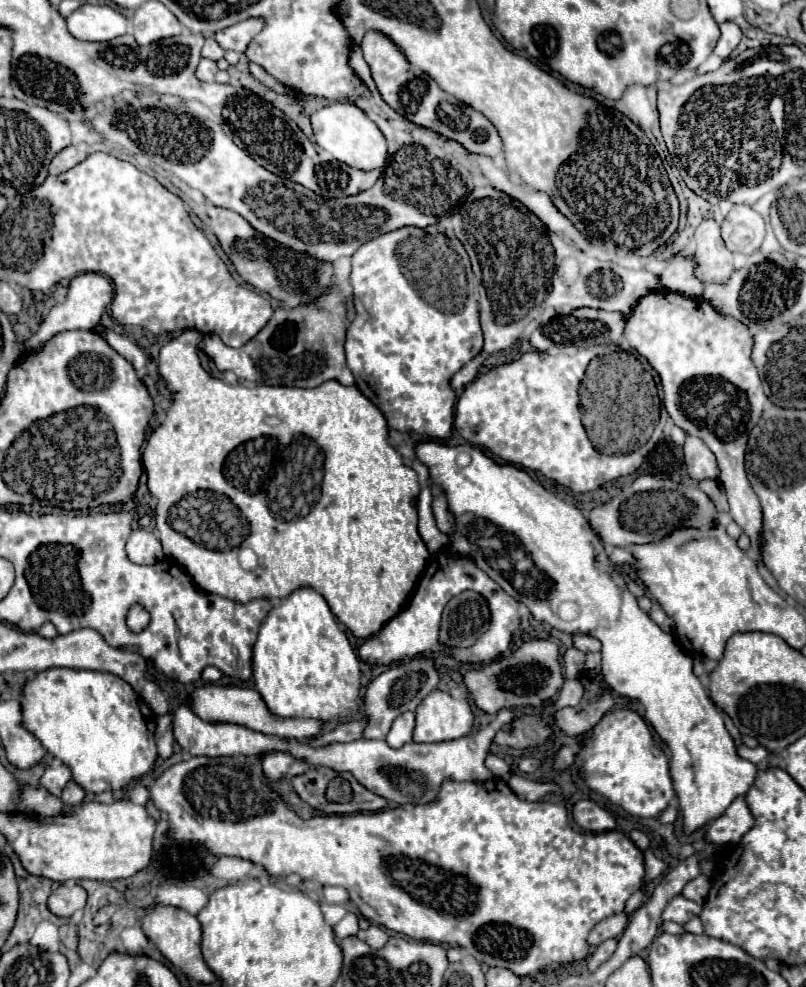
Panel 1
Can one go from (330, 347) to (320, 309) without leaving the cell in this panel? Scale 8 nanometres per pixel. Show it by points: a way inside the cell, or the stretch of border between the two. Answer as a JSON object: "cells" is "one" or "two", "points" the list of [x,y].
{"cells":"one","points":[[327,328]]}

